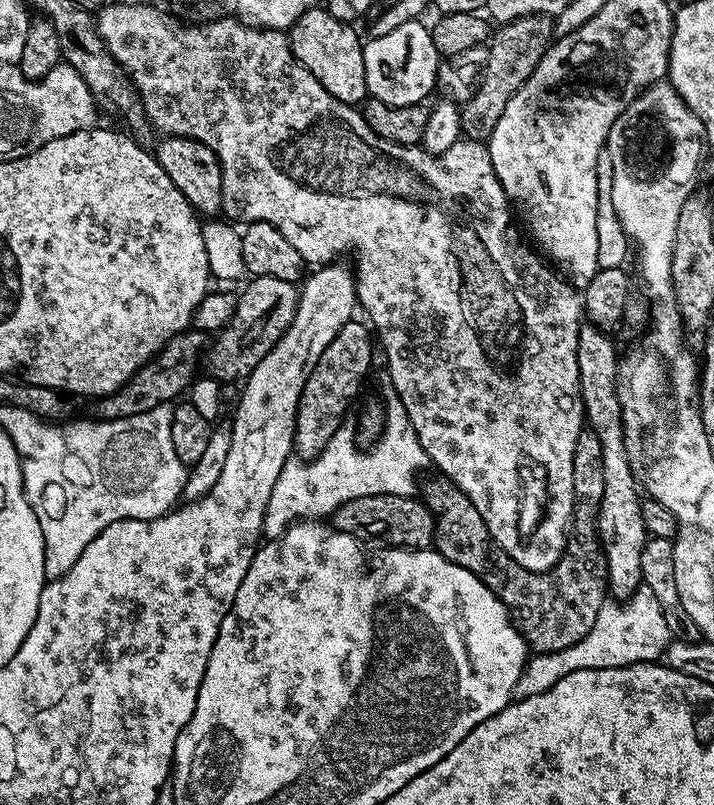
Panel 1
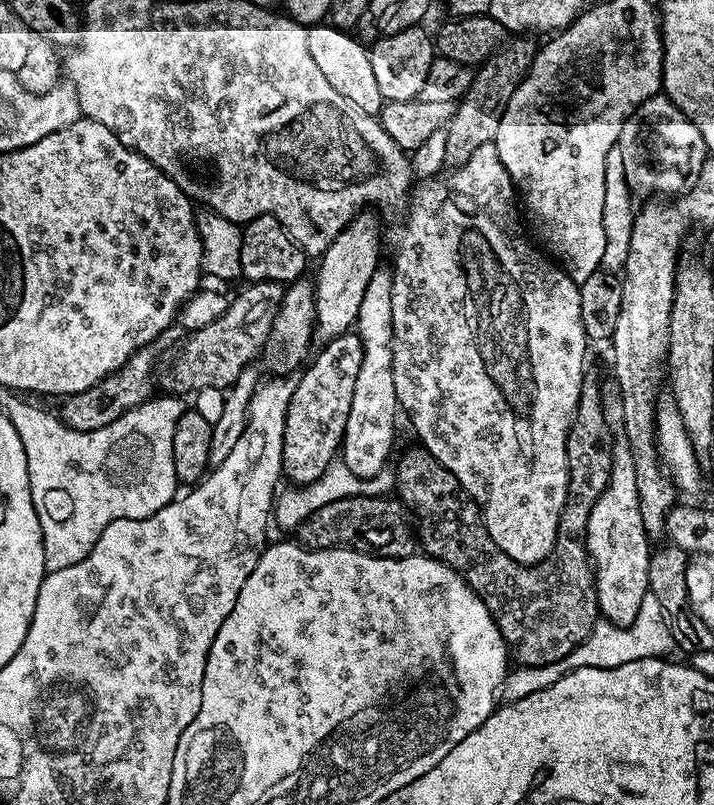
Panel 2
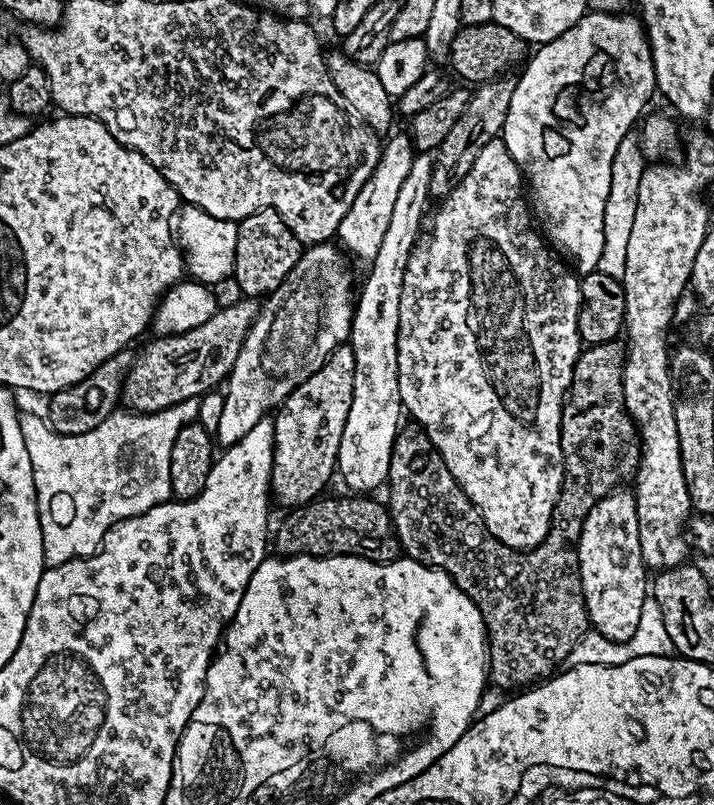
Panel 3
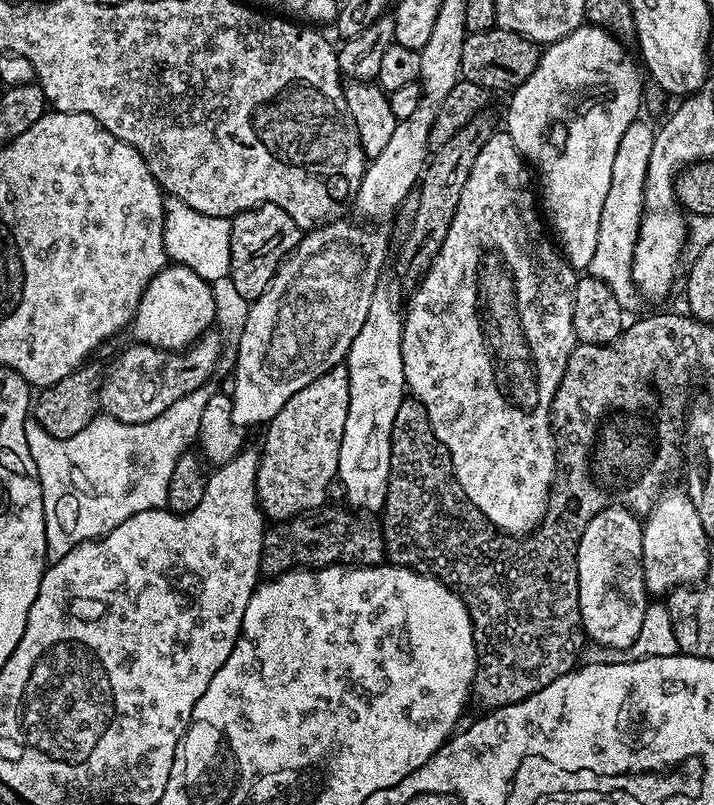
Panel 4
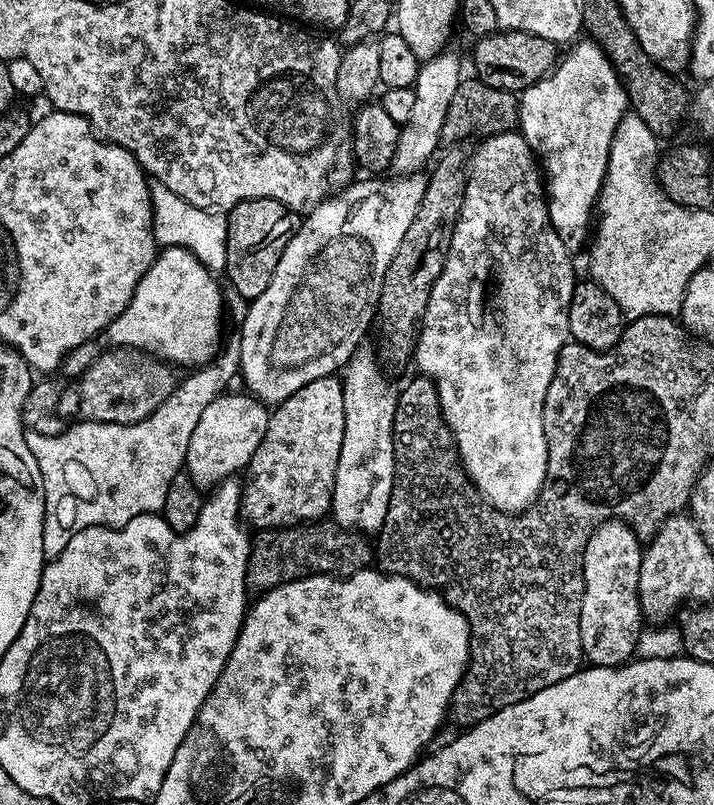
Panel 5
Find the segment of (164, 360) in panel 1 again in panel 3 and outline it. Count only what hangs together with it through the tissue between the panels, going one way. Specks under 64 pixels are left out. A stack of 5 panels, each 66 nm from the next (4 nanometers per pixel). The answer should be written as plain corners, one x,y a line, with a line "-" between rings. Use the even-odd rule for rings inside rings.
122,351
117,356
111,356
106,362
102,362
102,366
98,366
98,370
82,378
82,382
66,390
51,393
47,397
46,419
52,428
63,436
73,436
74,434
86,434
102,426
102,422
106,422
106,418
110,418
121,403
124,380
127,378
129,368
132,367
133,359
131,351

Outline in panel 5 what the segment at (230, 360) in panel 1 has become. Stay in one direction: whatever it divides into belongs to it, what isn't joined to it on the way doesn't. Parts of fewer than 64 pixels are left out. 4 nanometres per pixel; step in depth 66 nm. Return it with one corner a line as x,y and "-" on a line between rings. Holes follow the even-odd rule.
123,348
106,352
79,379
82,394
81,417
125,428
134,426
168,400
178,383
174,372
175,369
170,364
139,349

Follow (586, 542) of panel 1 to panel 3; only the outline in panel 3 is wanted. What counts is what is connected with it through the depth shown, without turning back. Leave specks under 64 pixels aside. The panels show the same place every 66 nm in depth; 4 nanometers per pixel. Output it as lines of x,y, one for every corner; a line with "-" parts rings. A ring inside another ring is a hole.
620,342
594,344
581,351
574,366
572,385
568,387
560,423
560,441
564,451
564,481
560,487
560,499
554,506
552,525
546,538
529,551
518,552
507,548
488,533
488,527
484,525
484,519
472,504
472,499
458,486
454,474
446,470
442,454
438,454
423,428
404,426
397,435
386,481
386,507
392,513
392,525
401,553
409,560
441,568
472,599
474,606
478,606
488,631
490,680
501,690
520,690
553,675
567,661
570,650
586,631
588,611
584,605
578,566
582,526
586,522
586,514
590,514
602,497
617,491
623,480
633,479
638,463
636,425
624,408
625,353
625,345

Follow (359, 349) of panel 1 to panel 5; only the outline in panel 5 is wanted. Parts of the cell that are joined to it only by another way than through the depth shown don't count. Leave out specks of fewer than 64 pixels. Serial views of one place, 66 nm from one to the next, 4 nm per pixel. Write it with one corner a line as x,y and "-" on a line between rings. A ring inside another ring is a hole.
339,375
314,378
302,390
271,409
269,428
261,445
246,467
248,481
240,489
240,514
245,525
256,530
292,528
295,524
307,524
325,519
332,507
334,478
338,470
338,454
342,450
342,434
346,426
344,413
344,385

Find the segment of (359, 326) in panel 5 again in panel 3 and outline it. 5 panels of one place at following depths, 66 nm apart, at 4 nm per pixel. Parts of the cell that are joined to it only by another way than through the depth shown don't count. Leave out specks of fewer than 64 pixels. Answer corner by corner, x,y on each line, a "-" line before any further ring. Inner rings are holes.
325,242
305,247
300,253
296,269
291,274
292,280
284,280
268,293
261,303
256,321
246,334
246,342
238,350
238,362
232,364
232,373
223,385
224,405
214,433
217,445
227,446
250,434
250,430
254,430
260,420
279,408
280,403
293,390
302,386
306,378
310,378
310,374
318,374
318,370
322,370
324,363
332,357
332,351
351,337
354,284
352,288
352,276
348,273
347,262
349,263
345,253
335,243

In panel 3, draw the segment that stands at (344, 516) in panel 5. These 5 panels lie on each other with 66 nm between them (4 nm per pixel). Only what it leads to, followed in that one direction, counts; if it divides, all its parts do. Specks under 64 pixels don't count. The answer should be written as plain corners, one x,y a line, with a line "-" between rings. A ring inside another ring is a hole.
431,152
413,155
410,174
406,174
406,182
398,186
398,198
390,214
390,226
382,237
382,246
378,246
378,254
370,262
369,268
372,269
364,285
361,288
359,285
354,300
350,337
350,346
354,350
354,394
350,398
350,414
346,414
346,430
342,430
336,466
339,479
341,476
348,487
345,489
356,494
372,494
375,488
385,487
392,451
402,427
402,405
398,394
398,306
408,257
417,247
421,239
420,227
423,224
425,227
429,215
430,174
435,161

